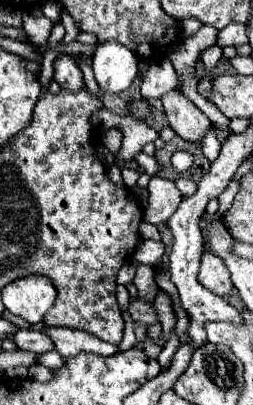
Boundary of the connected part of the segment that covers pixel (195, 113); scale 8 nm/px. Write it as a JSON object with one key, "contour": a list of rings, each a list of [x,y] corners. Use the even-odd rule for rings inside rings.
{"contour":[[[178,87],[162,95],[162,105],[168,123],[176,131],[176,135],[200,143],[200,137],[210,127],[210,119],[202,115],[202,111],[194,107],[194,103]]]}

